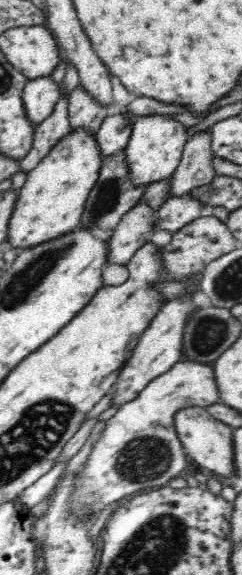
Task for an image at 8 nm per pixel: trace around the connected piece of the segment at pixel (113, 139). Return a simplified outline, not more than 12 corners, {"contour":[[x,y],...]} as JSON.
{"contour":[[130,113],[104,119],[96,142],[104,156],[124,150],[134,125]]}

